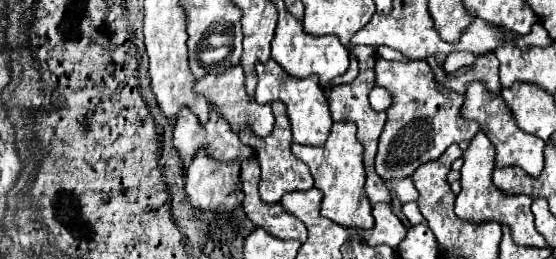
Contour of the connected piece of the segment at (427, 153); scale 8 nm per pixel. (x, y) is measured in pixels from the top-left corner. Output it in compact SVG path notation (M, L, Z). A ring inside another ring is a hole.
M424 59L408 61L376 61L376 85L384 87L392 95L392 107L388 107L386 125L378 141L376 173L384 181L410 177L422 163L438 159L452 143L472 141L480 131L476 121L464 121L460 107L464 95L440 85Z

